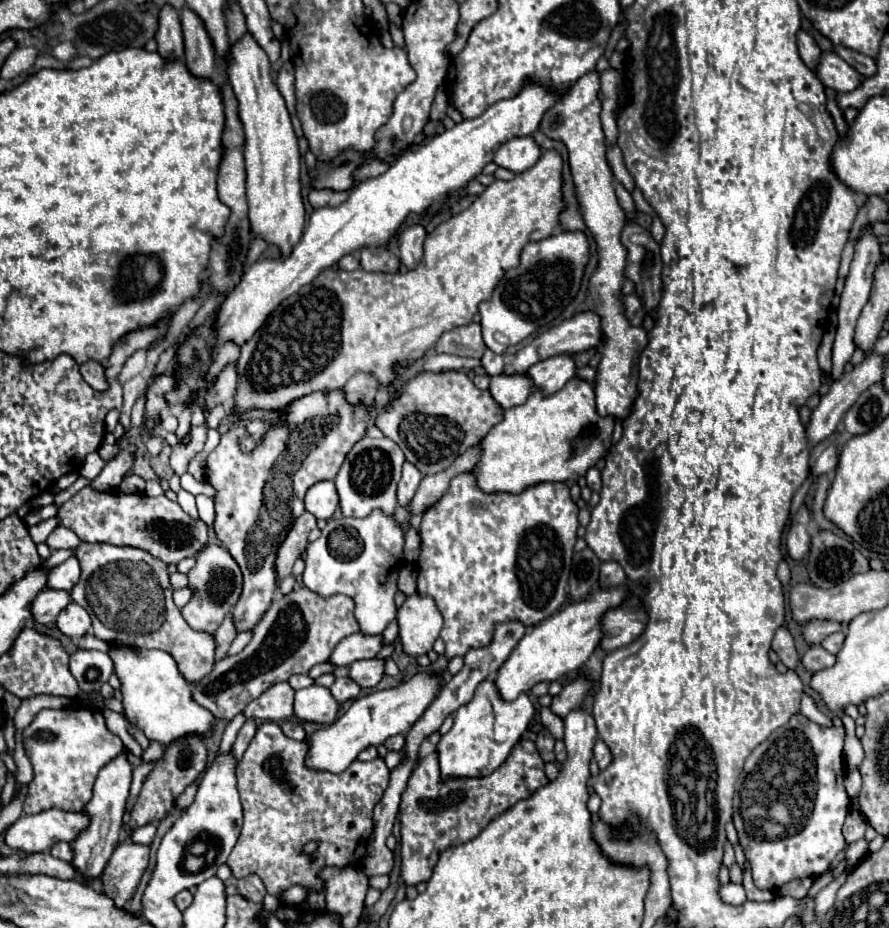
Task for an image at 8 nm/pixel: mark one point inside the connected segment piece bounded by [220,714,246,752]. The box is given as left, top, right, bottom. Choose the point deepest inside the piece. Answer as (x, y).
(232, 729)

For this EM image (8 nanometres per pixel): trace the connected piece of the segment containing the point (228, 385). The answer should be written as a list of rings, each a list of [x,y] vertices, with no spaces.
[[[228,364],[220,376],[218,376],[218,382],[214,384],[214,388],[208,392],[206,396],[206,406],[208,410],[212,410],[216,404],[222,404],[226,400],[232,400],[236,392],[236,366],[234,364]]]

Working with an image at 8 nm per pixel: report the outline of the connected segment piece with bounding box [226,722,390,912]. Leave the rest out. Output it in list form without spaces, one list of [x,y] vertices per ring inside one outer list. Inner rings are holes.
[[[262,722],[258,726],[256,736],[246,748],[242,760],[238,762],[238,792],[244,808],[244,826],[226,864],[232,868],[236,878],[248,876],[250,872],[258,874],[268,894],[274,896],[280,896],[286,888],[294,884],[306,886],[310,888],[310,896],[306,898],[306,904],[316,912],[324,912],[324,894],[320,892],[324,884],[318,880],[316,874],[324,866],[348,866],[348,864],[358,864],[364,858],[366,842],[368,836],[372,834],[372,810],[380,802],[388,786],[390,772],[382,758],[370,762],[356,760],[350,764],[348,770],[340,774],[308,770],[304,766],[306,750],[308,746],[304,742],[284,736],[276,722]],[[310,840],[320,842],[318,850],[312,854],[314,860],[302,854],[302,846]]]

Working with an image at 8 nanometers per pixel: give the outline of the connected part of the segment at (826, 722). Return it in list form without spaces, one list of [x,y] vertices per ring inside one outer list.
[[[806,694],[802,696],[800,712],[802,712],[802,716],[806,716],[808,720],[812,720],[812,722],[816,722],[816,724],[820,724],[820,726],[832,726],[830,716],[826,716],[826,712],[824,712],[824,710],[820,710],[820,708],[812,702],[812,698],[810,698],[810,696],[806,696]]]

